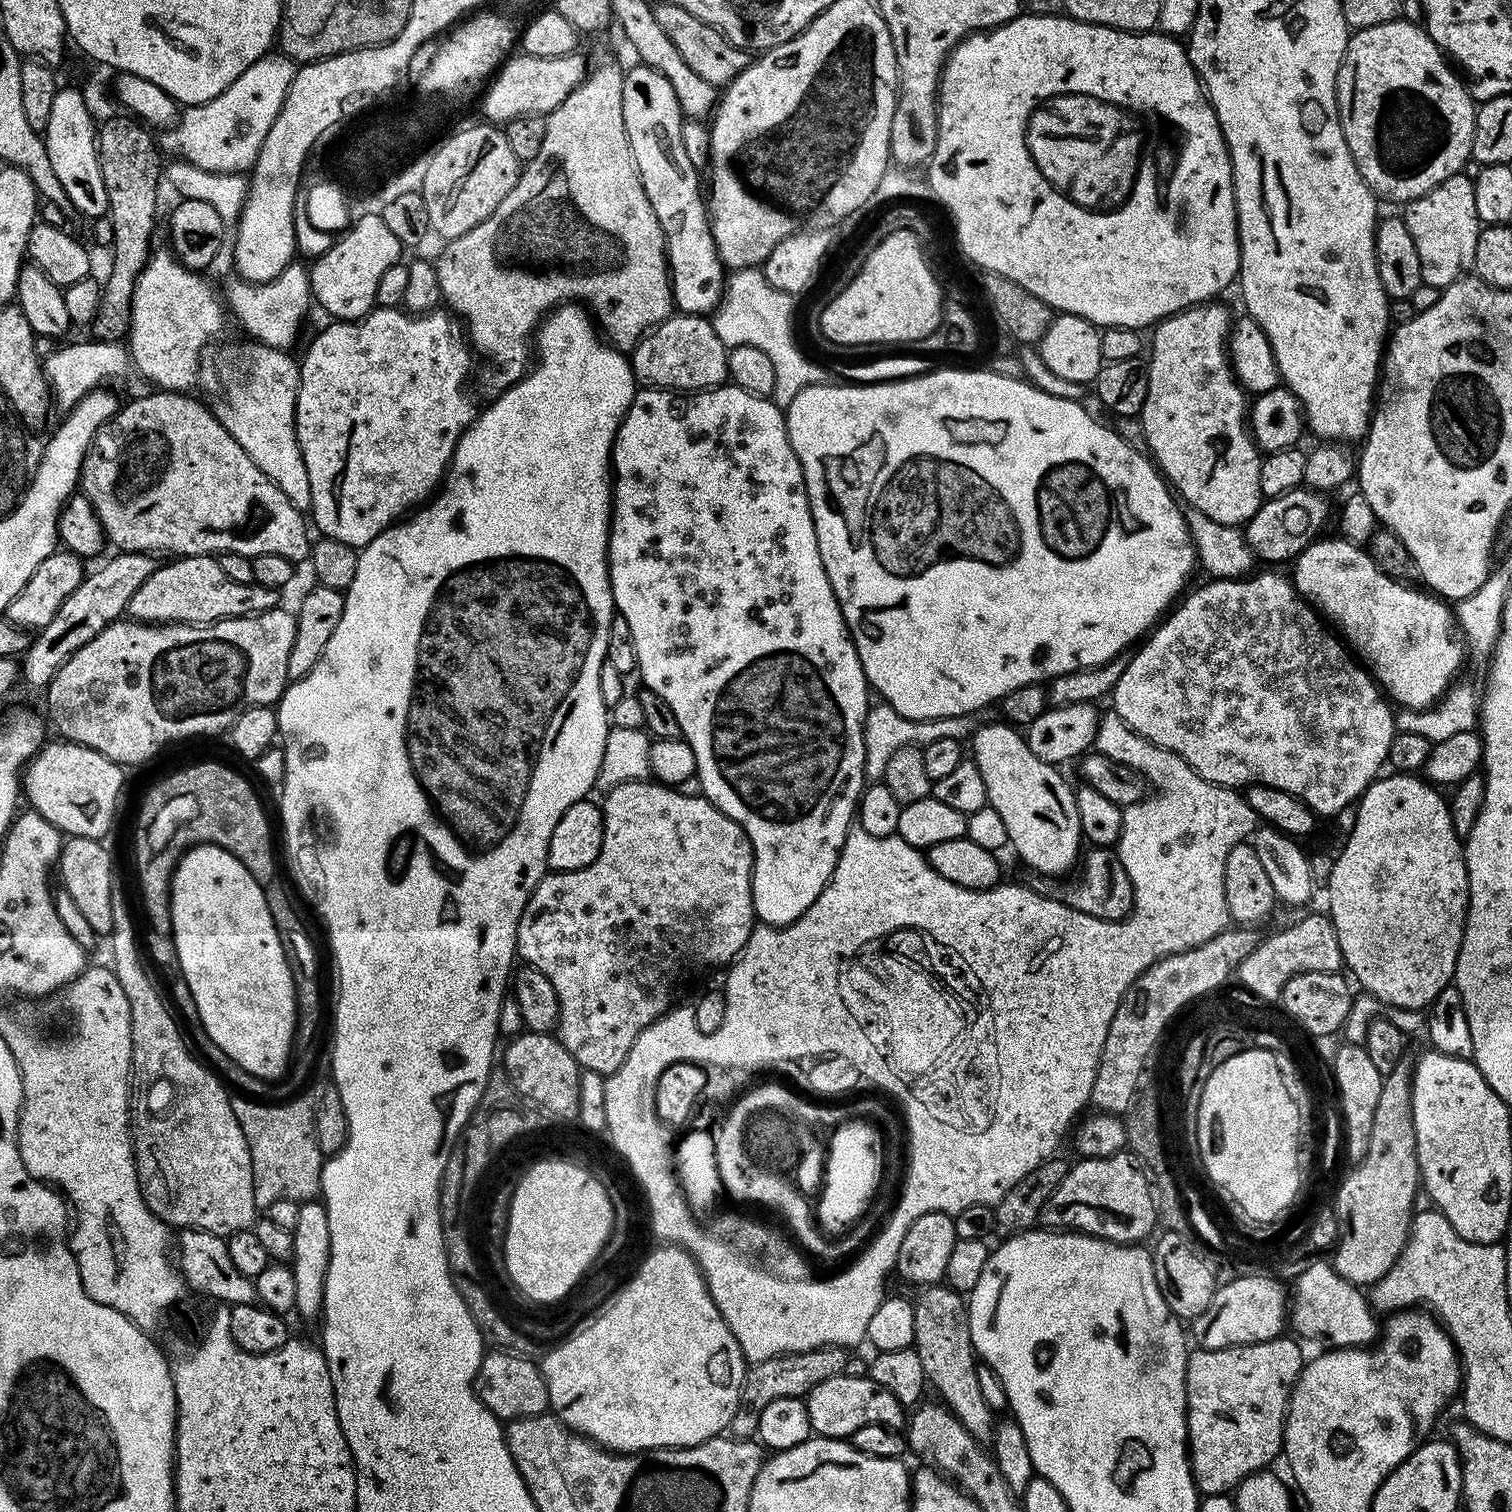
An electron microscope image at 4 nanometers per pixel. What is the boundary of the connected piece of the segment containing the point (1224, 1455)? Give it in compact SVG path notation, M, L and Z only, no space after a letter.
M1281 1334L1274 1340L1258 1342L1257 1344L1234 1344L1222 1350L1206 1350L1196 1348L1188 1353L1186 1366L1186 1402L1188 1403L1188 1459L1192 1465L1192 1480L1204 1496L1223 1496L1235 1490L1247 1476L1267 1469L1268 1464L1277 1455L1281 1455L1284 1447L1284 1421L1288 1414L1288 1400L1292 1397L1292 1386L1300 1376L1300 1370L1305 1362L1299 1353L1295 1339L1287 1340L1287 1335Z

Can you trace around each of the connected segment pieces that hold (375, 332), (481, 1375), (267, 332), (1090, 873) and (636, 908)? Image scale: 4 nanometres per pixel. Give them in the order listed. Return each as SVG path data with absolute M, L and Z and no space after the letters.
M376 306L361 320L332 322L329 328L322 329L313 338L312 345L304 352L304 360L299 361L300 389L296 399L296 437L302 450L302 458L306 462L306 474L310 478L310 498L312 499L310 520L314 528L314 523L316 523L321 537L346 542L357 550L362 549L370 542L374 542L378 534L391 528L405 514L411 513L421 502L427 501L441 487L448 465L452 463L452 455L458 446L460 436L472 425L478 412L478 408L472 405L472 396L467 388L474 372L472 356L474 357L473 349L461 325L444 310L409 314L400 308Z
M507 1350L485 1351L476 1371L474 1387L476 1397L501 1422L527 1416L543 1416L549 1411L548 1391L541 1365L535 1359L514 1352Z
M293 262L284 269L282 274L278 274L265 284L254 284L251 282L239 282L232 284L226 292L226 304L234 315L240 319L240 324L249 332L253 341L265 344L271 348L291 349L291 344L300 336L300 323L304 320L304 315L308 312L308 304L312 300L312 286L310 283L310 272L307 267L303 268L299 262Z
M1089 847L1083 853L1079 872L1080 877L1077 880L1049 878L1036 874L1031 877L1033 880L1030 880L1030 886L1039 896L1049 896L1051 900L1062 902L1068 908L1078 910L1082 914L1090 914L1099 920L1121 921L1131 914L1134 907L1134 886L1130 882L1130 874L1126 874L1117 853L1111 847Z
M631 780L619 784L603 799L604 833L598 858L594 858L594 862L590 862L590 866L582 870L549 871L540 879L518 922L516 951L527 967L536 968L546 974L546 978L550 978L550 986L554 986L554 994L558 994L560 1013L554 1029L556 1039L562 1046L566 1046L566 1050L570 1050L581 1069L589 1068L607 1078L618 1070L618 1066L622 1066L626 1054L630 1054L630 1046L634 1046L634 1038L638 1038L638 1034L642 1034L646 1026L653 1024L658 1017L665 1016L673 1007L672 995L675 994L680 979L692 967L716 968L719 964L728 966L744 951L754 927L756 911L752 905L752 844L746 833L703 795L687 796L684 791L659 782Z

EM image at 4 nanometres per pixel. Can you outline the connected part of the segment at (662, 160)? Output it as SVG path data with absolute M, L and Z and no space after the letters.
M635 66L624 72L622 86L622 118L626 126L626 134L630 142L630 150L634 154L634 162L638 166L638 174L642 178L642 186L646 190L646 198L650 198L650 206L654 206L654 214L664 231L664 246L670 269L672 282L672 299L675 307L684 314L708 314L721 303L726 287L726 269L720 262L720 255L712 237L710 212L706 200L700 197L700 180L698 170L686 155L686 146L682 146L682 126L684 120L678 98L674 98L674 86L662 78L652 68Z

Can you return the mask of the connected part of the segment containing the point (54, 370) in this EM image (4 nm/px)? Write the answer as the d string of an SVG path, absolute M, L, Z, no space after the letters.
M89 339L89 344L68 344L52 352L42 360L44 375L54 397L54 404L63 410L71 410L89 392L97 391L107 380L120 380L130 372L130 352L123 343L111 340Z

